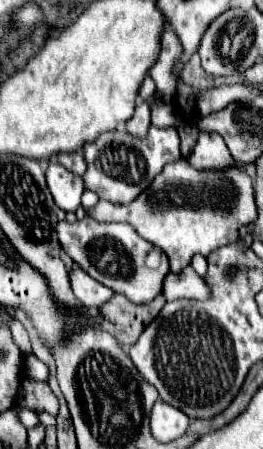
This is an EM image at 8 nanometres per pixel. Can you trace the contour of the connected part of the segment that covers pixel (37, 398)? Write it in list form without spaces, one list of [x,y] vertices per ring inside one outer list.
[[[28,377],[22,381],[22,391],[18,395],[18,403],[28,409],[44,409],[50,415],[58,413],[58,399],[50,391],[48,383],[28,379]]]

